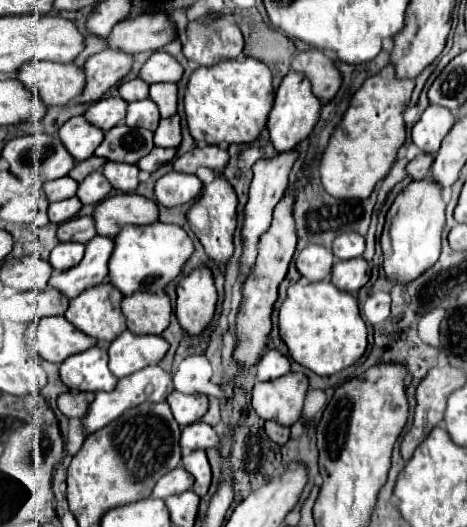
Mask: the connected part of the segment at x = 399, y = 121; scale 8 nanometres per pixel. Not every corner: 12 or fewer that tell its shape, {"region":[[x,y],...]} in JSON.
{"region":[[388,64],[354,94],[320,160],[336,198],[364,200],[406,140],[414,80]]}

